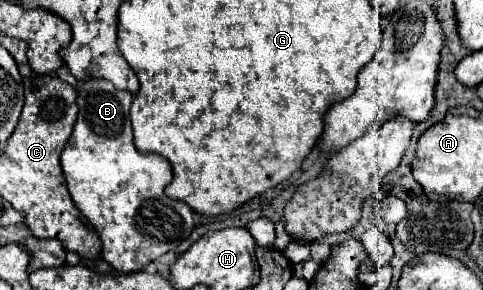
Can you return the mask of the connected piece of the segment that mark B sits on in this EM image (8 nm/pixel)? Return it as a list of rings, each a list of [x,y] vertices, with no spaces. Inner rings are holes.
[[[107,79],[85,81],[77,91],[79,115],[75,129],[61,153],[61,169],[73,203],[97,231],[103,243],[103,259],[121,273],[141,271],[143,265],[151,263],[167,251],[177,249],[177,245],[193,231],[193,211],[185,203],[173,201],[163,193],[173,179],[169,161],[157,153],[143,155],[133,145],[133,133],[129,125],[131,101],[133,95],[129,91],[117,91]]]

